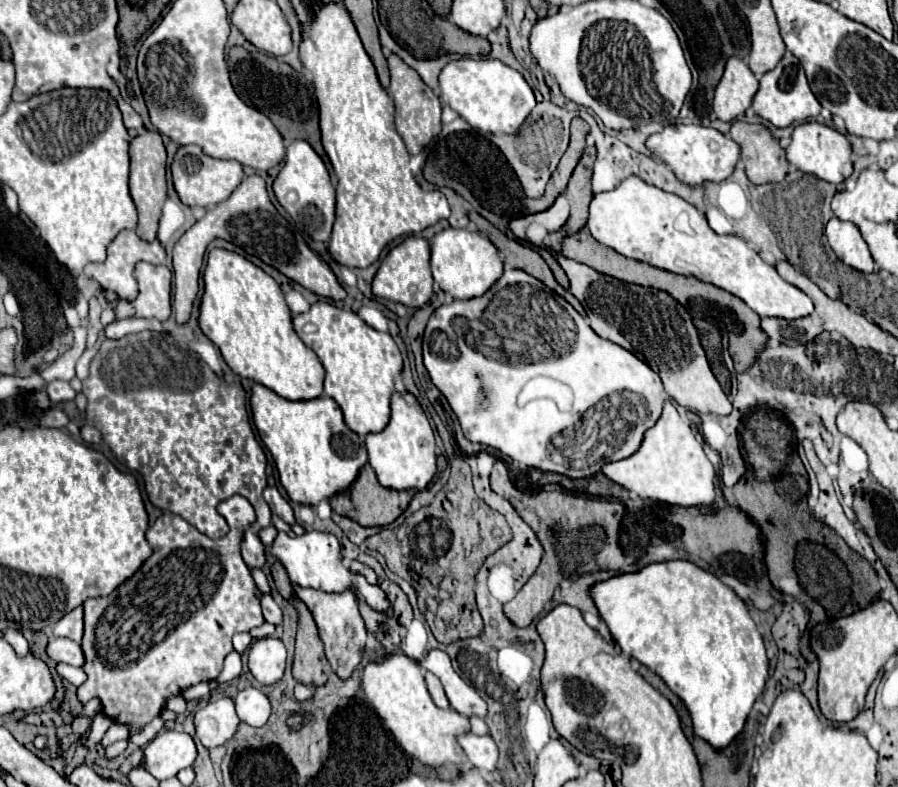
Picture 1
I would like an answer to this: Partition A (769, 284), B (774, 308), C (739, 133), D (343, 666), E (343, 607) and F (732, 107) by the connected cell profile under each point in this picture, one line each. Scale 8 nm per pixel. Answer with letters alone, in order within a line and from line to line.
A B
C
D E
F

